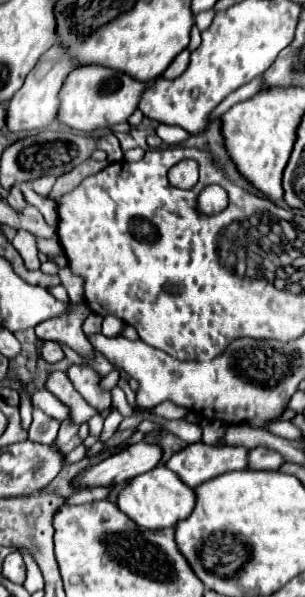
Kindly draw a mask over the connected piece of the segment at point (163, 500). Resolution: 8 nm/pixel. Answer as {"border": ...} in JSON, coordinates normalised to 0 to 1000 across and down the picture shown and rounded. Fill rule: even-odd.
{"border":[[[511,781],[505,787],[446,797],[387,831],[380,844],[387,851],[420,861],[446,878],[466,884],[570,884],[590,871],[610,871],[616,861],[630,861],[630,838],[643,844],[643,824],[610,814],[564,787],[544,781]],[[636,831],[636,834],[630,834]]]}

